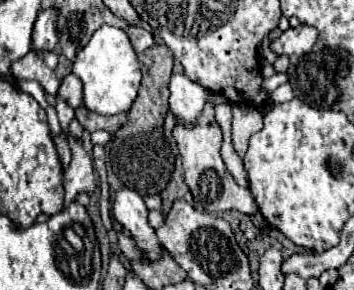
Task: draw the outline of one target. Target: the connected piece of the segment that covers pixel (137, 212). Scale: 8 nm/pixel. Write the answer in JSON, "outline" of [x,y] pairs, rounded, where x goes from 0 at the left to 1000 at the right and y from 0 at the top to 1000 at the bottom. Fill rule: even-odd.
{"outline":[[[353,645],[325,659],[314,734],[353,790],[376,803],[376,817],[387,824],[387,845],[410,866],[415,893],[449,886],[455,845],[438,797],[415,769],[415,714],[393,666]]]}

